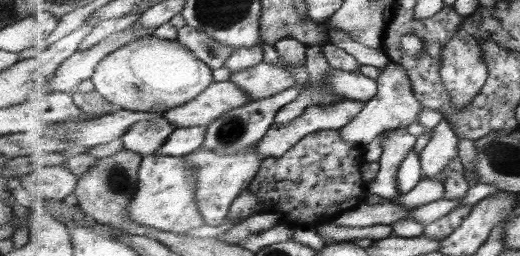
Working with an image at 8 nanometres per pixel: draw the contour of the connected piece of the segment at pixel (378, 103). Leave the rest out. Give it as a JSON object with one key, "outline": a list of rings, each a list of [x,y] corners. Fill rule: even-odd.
{"outline":[[[389,59],[386,66],[383,67],[382,75],[377,82],[379,83],[378,93],[373,99],[365,103],[366,107],[358,113],[358,117],[354,117],[354,120],[349,121],[347,126],[339,129],[341,137],[346,141],[362,146],[368,145],[368,143],[372,143],[372,139],[376,139],[385,131],[398,130],[400,127],[406,128],[420,119],[422,105],[415,96],[413,84],[405,73],[402,63]]]}

